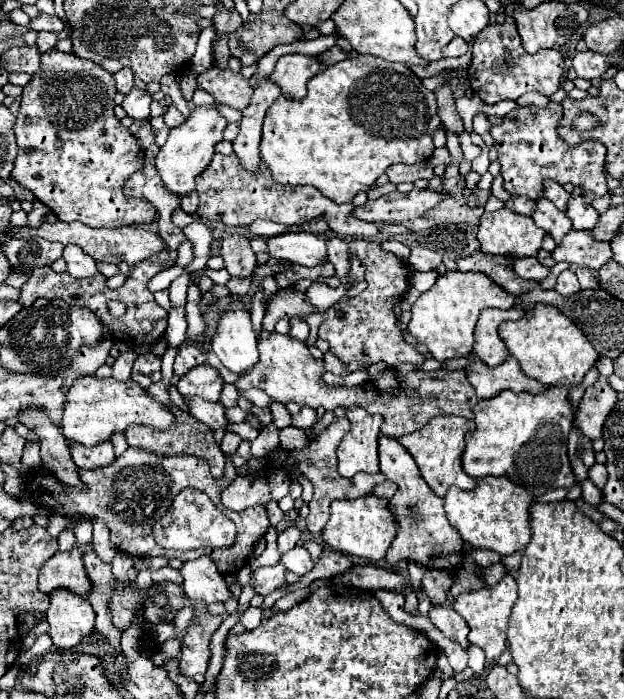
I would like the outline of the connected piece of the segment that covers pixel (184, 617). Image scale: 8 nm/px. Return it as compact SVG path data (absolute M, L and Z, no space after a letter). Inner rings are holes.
M190 605L185 606L174 618L174 626L178 631L185 630L194 617L194 609Z

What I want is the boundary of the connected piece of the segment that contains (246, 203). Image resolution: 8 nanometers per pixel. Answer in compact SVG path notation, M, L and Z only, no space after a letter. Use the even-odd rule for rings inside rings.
M217 152L211 164L205 168L205 172L197 176L197 192L199 192L197 216L211 222L223 222L227 226L247 226L259 218L293 226L309 222L323 214L327 218L329 228L337 234L373 238L379 232L375 224L361 222L351 214L353 204L335 204L331 200L325 200L325 196L321 196L321 192L317 192L317 188L313 186L283 186L273 180L269 168L263 162L259 164L259 172L253 174L241 166L237 154L225 156Z

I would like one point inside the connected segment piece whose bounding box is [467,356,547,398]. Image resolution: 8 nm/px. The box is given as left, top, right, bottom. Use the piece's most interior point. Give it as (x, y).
(487, 381)

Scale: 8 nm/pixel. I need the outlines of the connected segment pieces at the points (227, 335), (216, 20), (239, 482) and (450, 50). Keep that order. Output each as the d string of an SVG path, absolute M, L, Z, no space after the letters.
M233 298L233 308L219 318L211 350L219 356L227 370L237 374L249 372L257 364L257 338L251 328L249 312L241 308L239 298Z
M221 8L215 16L213 16L213 26L217 28L217 36L221 34L229 34L229 32L235 32L237 28L241 28L243 20L237 12L227 12L225 8Z
M237 476L225 490L223 490L223 506L235 512L245 510L245 506L261 504L265 506L271 502L269 486L265 480L247 480L243 476Z
M455 36L445 48L443 48L443 56L463 56L467 52L467 44L465 40L461 40L459 36Z

